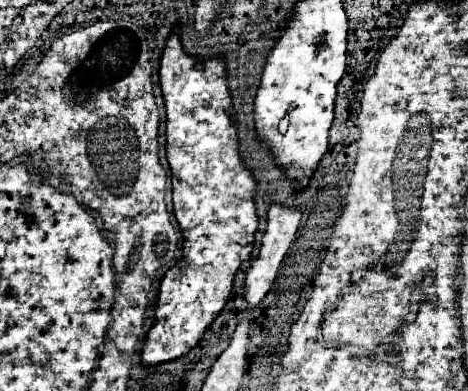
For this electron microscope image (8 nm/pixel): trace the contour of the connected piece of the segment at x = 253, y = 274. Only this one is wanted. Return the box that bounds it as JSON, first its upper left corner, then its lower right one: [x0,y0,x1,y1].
[243,203,303,305]

